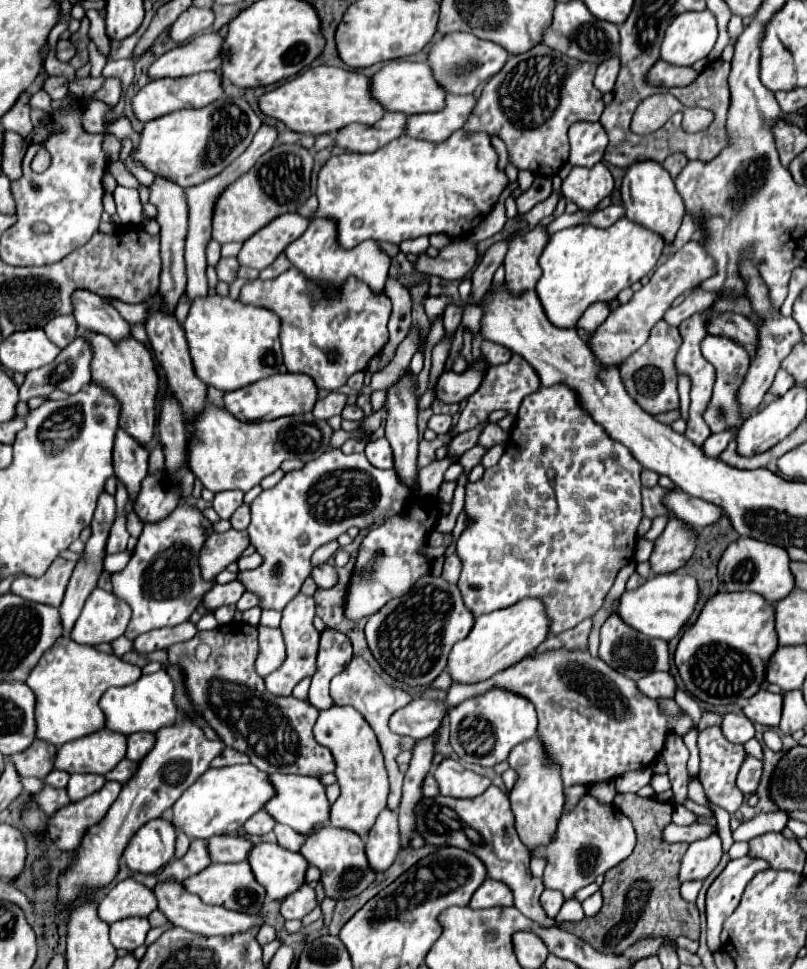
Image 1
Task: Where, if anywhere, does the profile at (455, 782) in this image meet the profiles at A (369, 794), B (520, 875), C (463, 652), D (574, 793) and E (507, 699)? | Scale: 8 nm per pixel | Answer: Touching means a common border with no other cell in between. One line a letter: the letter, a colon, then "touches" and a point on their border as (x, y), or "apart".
A: apart
B: touches (463, 797)
C: apart
D: apart
E: touches (460, 760)

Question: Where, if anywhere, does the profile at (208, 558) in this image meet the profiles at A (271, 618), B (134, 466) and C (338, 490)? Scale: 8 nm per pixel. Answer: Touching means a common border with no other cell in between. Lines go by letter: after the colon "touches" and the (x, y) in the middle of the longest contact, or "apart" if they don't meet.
A: apart
B: apart
C: touches (248, 535)

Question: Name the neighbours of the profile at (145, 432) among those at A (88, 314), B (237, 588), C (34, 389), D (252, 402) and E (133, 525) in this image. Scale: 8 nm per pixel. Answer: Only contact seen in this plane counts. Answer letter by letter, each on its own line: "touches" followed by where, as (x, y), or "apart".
A: touches (106, 336)
B: apart
C: touches (92, 354)
D: apart
E: apart

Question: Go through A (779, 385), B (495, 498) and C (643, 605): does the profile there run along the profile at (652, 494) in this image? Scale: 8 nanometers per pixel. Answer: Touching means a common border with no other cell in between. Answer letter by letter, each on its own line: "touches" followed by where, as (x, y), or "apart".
A: apart
B: touches (641, 502)
C: apart

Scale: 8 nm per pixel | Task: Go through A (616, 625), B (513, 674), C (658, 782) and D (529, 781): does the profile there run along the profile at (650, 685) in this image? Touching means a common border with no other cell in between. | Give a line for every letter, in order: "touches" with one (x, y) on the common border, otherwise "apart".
A: touches (652, 672)
B: touches (643, 693)
C: apart
D: apart

